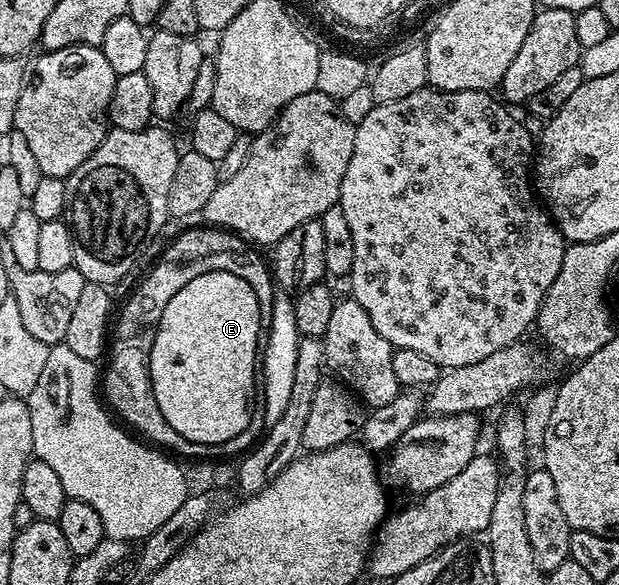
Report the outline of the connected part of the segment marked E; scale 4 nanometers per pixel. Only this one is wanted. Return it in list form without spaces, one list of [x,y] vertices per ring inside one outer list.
[[[222,271],[203,273],[200,277],[194,277],[194,281],[182,285],[182,289],[178,289],[178,293],[174,293],[170,301],[166,301],[166,310],[162,312],[162,317],[155,325],[156,336],[150,349],[150,381],[154,389],[154,401],[158,401],[158,409],[162,409],[162,416],[166,417],[171,428],[187,441],[202,445],[218,445],[219,442],[238,437],[246,429],[254,408],[252,394],[255,391],[257,394],[258,391],[258,337],[261,328],[258,297],[254,297],[254,290],[246,281],[242,281],[241,277],[236,277],[233,273]]]

